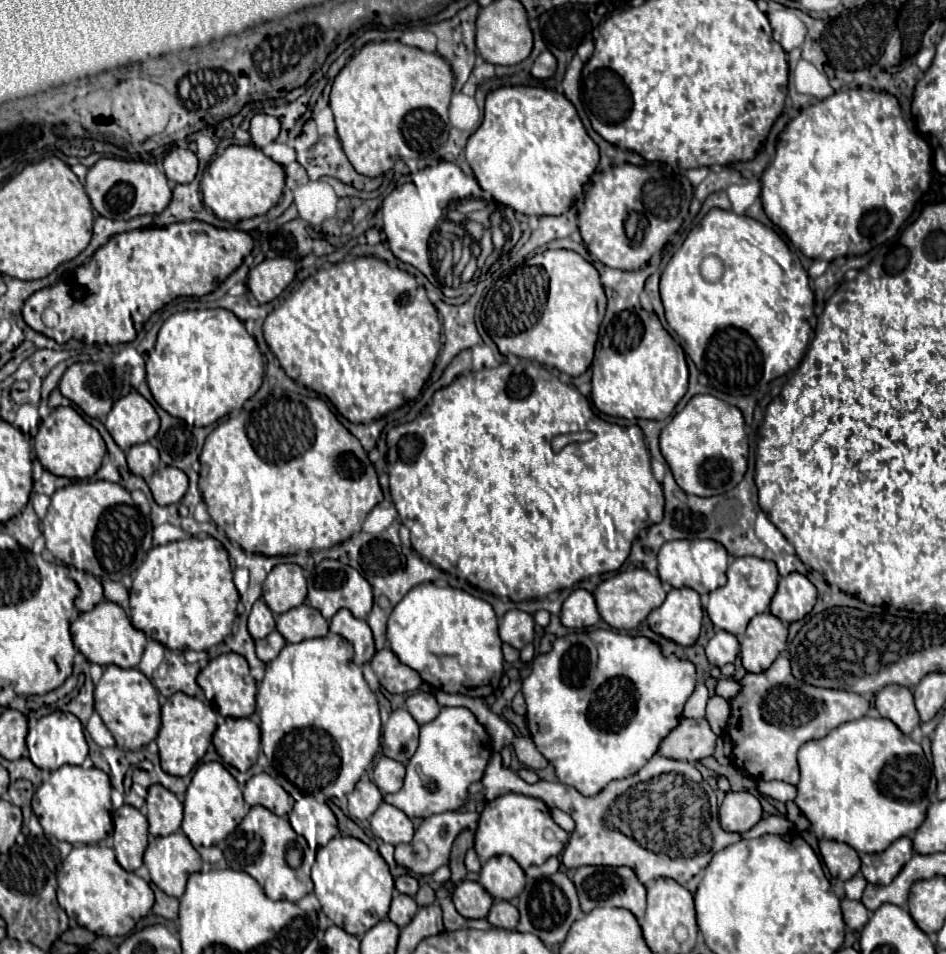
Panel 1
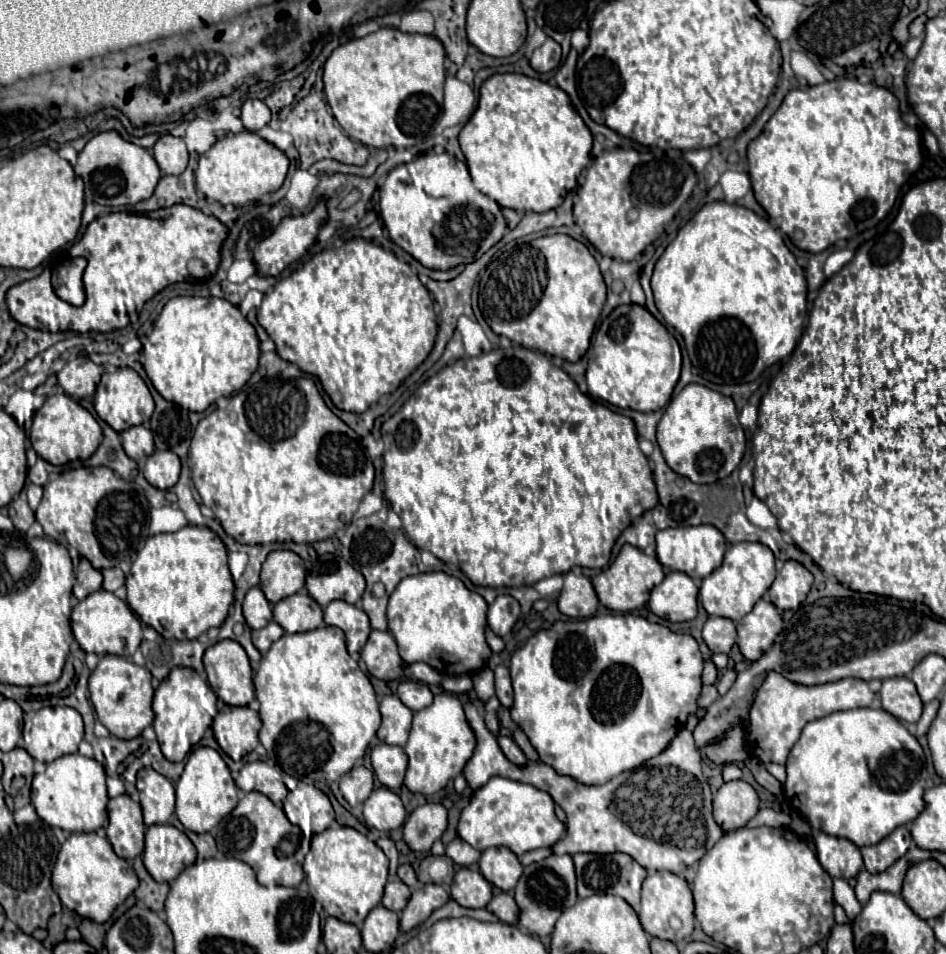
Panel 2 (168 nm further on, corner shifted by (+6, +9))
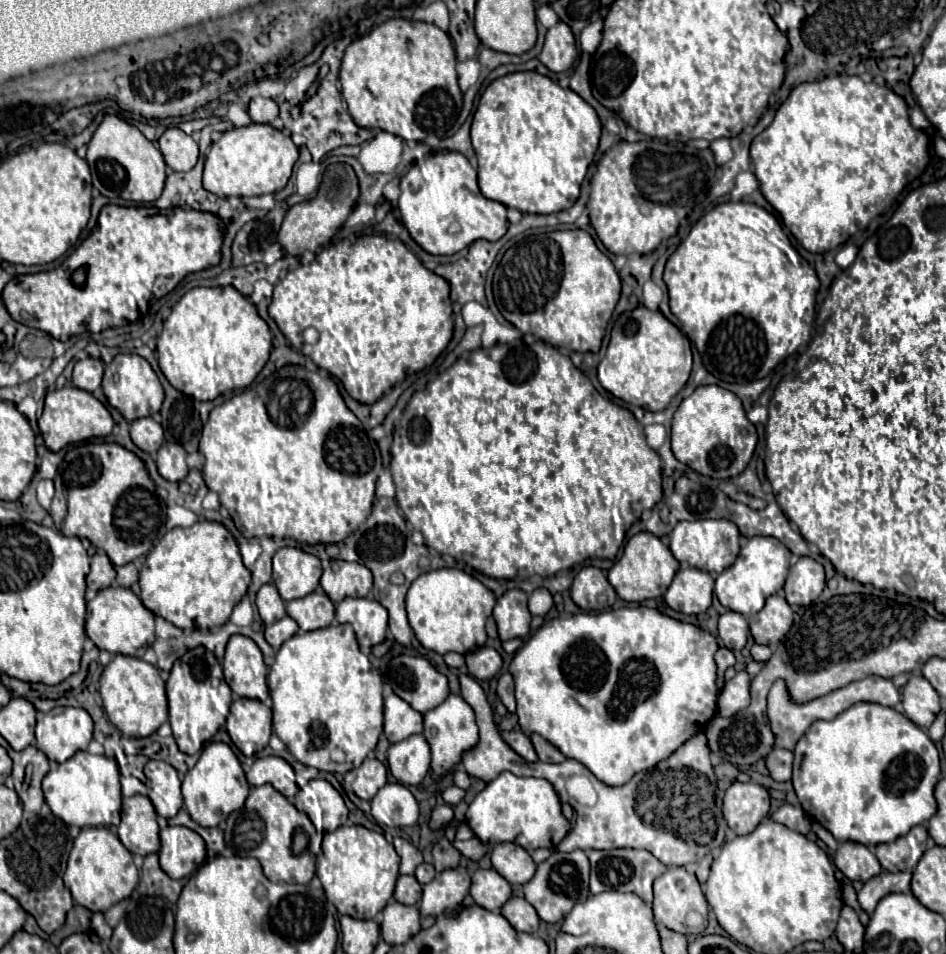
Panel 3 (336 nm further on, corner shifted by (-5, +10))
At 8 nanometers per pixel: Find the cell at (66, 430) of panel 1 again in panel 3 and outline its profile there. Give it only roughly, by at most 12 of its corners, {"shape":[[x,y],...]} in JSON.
{"shape":[[90,392],[46,394],[38,426],[58,452],[108,436],[114,420]]}

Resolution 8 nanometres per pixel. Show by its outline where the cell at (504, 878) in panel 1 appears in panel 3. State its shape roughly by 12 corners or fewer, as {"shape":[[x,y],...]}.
{"shape":[[516,844],[492,848],[492,866],[510,884],[526,884],[536,862]]}

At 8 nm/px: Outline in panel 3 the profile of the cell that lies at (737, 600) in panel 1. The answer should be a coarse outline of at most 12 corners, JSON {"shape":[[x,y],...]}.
{"shape":[[754,536],[718,574],[724,608],[752,616],[776,594],[790,550]]}

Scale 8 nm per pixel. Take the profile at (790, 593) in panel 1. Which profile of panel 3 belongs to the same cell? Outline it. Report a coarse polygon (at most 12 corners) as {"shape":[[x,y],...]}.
{"shape":[[800,558],[784,584],[790,604],[808,606],[824,590],[824,566]]}

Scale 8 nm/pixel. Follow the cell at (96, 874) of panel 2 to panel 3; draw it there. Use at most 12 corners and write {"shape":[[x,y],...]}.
{"shape":[[108,828],[74,840],[64,884],[90,912],[128,898],[132,854]]}

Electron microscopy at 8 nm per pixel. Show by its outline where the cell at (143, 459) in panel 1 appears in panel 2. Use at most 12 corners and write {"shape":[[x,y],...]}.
{"shape":[[139,425],[123,431],[127,457],[137,463],[155,451],[151,431]]}

